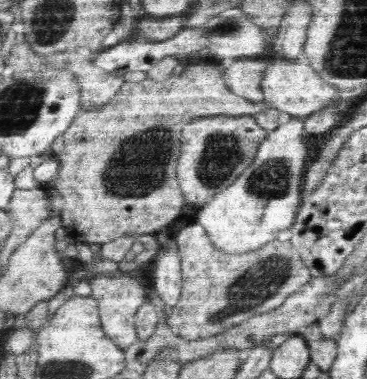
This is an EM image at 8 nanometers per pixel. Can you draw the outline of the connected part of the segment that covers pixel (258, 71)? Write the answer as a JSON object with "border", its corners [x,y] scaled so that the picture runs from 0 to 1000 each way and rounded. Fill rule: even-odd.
{"border":[[[651,153],[608,190],[619,230],[649,253],[676,259],[681,269],[722,266],[708,214],[719,201],[728,153]]]}

